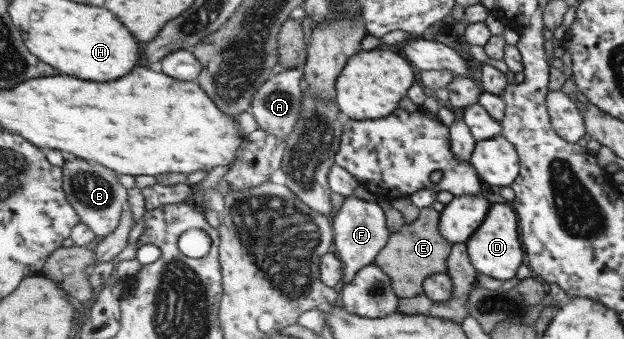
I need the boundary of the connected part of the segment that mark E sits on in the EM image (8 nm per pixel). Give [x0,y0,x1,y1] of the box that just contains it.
[374,207,453,298]

